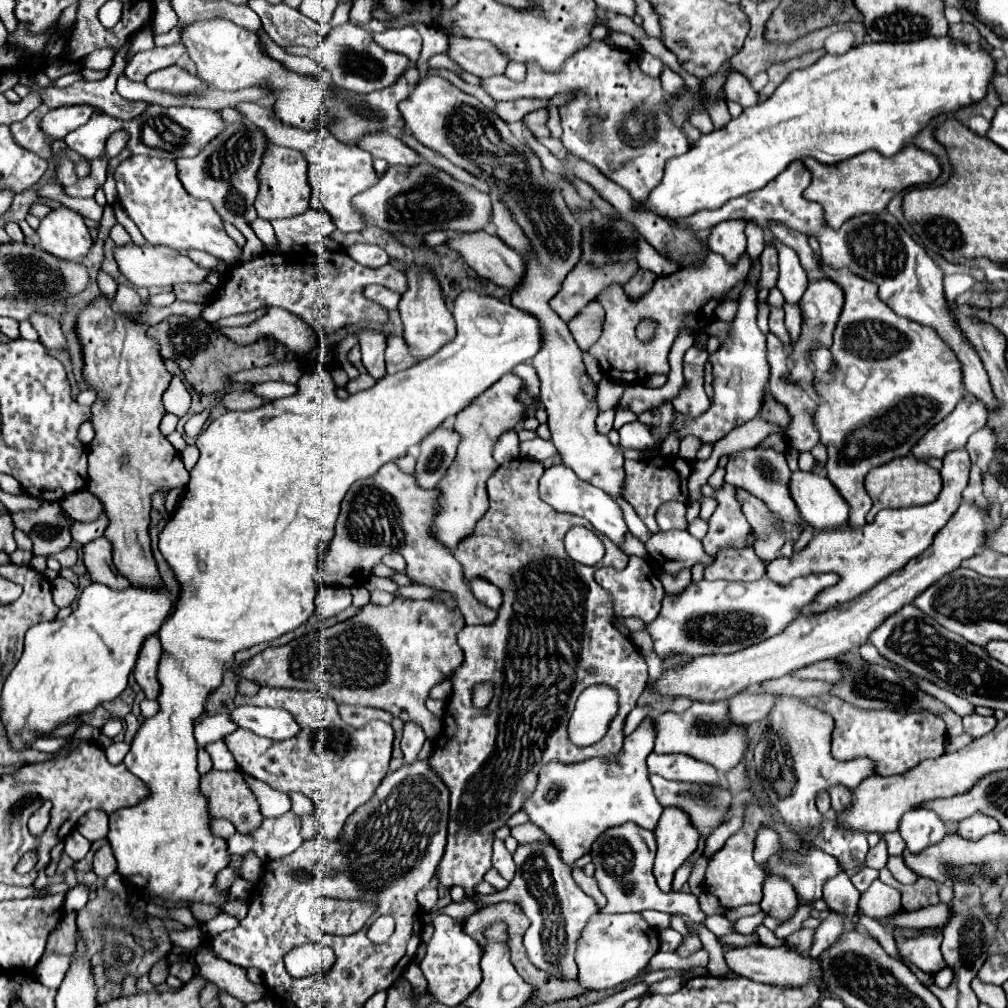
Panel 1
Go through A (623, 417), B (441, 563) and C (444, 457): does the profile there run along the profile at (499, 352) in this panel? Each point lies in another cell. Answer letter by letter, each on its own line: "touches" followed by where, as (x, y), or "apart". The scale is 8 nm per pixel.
A: apart
B: touches (338, 516)
C: touches (426, 436)

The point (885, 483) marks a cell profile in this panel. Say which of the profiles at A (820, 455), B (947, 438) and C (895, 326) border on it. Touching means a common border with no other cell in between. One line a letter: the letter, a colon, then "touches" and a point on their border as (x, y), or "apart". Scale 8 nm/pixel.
A: apart
B: touches (917, 457)
C: touches (867, 475)

